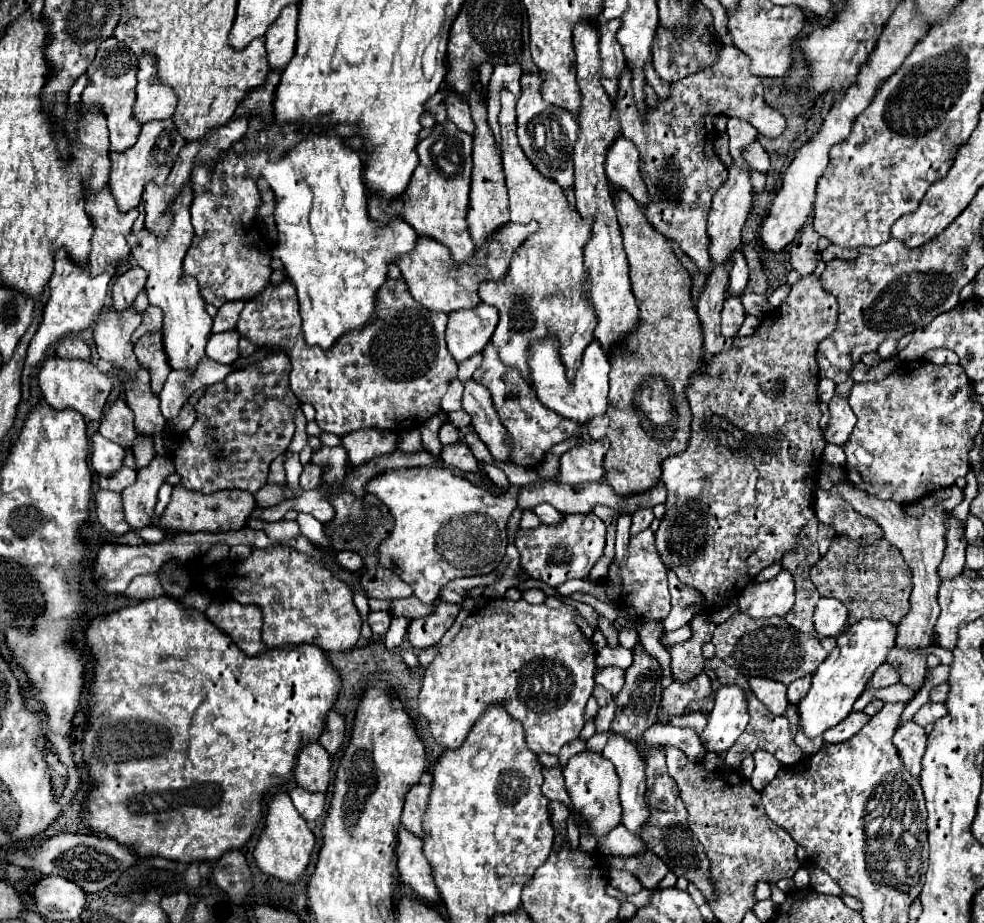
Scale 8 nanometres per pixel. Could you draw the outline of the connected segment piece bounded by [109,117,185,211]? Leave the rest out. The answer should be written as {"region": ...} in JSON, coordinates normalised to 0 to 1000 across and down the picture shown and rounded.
{"region":[[[164,129],[164,131],[153,131],[153,133],[147,133],[143,144],[141,144],[141,151],[135,159],[131,159],[131,164],[115,164],[111,170],[113,170],[113,187],[111,187],[111,203],[117,211],[117,218],[121,222],[123,229],[131,229],[135,224],[141,222],[141,216],[143,216],[143,209],[145,209],[145,203],[151,198],[151,196],[158,196],[158,198],[166,198],[180,172],[180,166],[184,161],[184,157],[188,155],[188,151],[184,148],[184,144],[180,142],[176,129]]]}

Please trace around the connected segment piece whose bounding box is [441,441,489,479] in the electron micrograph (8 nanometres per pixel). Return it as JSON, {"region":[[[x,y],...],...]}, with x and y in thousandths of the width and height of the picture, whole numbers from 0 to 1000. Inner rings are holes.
{"region":[[[468,478],[466,480],[460,480],[460,482],[452,482],[450,489],[448,489],[448,497],[450,497],[450,502],[460,504],[460,506],[468,508],[471,512],[487,512],[489,517],[497,519],[493,515],[493,510],[487,506],[487,502],[481,495],[479,486],[473,480],[468,480]]]}

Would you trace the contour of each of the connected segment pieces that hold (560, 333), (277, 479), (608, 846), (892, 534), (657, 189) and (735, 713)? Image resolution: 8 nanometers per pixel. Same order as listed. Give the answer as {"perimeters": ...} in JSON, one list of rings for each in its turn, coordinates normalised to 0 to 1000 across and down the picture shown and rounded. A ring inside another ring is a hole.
{"perimeters":[[[[515,96],[509,99],[507,138],[517,224],[534,224],[540,237],[548,242],[548,248],[536,257],[521,274],[517,291],[509,304],[489,304],[487,322],[489,326],[507,335],[507,352],[499,369],[505,374],[513,395],[525,398],[529,406],[538,411],[534,389],[538,372],[554,363],[566,363],[570,372],[570,391],[576,398],[576,408],[582,411],[590,395],[590,385],[603,369],[603,359],[609,350],[607,339],[595,324],[592,313],[592,307],[597,304],[597,294],[592,289],[592,268],[599,259],[599,242],[582,222],[578,222],[576,211],[568,198],[550,190],[546,181],[534,170],[523,144],[523,109],[525,105],[521,101]]],[[[284,493],[277,502],[275,502],[275,510],[273,510],[273,519],[271,523],[275,525],[290,525],[290,508],[288,508],[288,495],[290,493]]],[[[627,894],[625,898],[619,900],[619,905],[613,905],[607,909],[607,920],[611,924],[621,924],[621,926],[647,926],[647,924],[655,924],[651,909],[647,909],[647,905],[641,905],[633,894]]],[[[840,499],[834,502],[834,510],[838,510],[845,519],[845,523],[851,528],[853,536],[877,560],[883,560],[891,564],[899,577],[899,584],[908,588],[910,593],[916,595],[918,603],[922,610],[928,614],[928,642],[926,642],[926,664],[916,673],[912,681],[912,699],[922,705],[930,703],[940,703],[944,699],[944,684],[948,684],[950,673],[954,668],[954,655],[952,655],[952,638],[956,632],[954,625],[954,610],[958,606],[960,597],[960,562],[962,556],[958,551],[942,551],[936,560],[924,560],[916,547],[908,543],[895,543],[887,536],[881,536],[873,530],[869,530],[865,523],[859,519],[857,506],[849,506]]],[[[735,49],[731,55],[731,62],[725,70],[718,70],[710,75],[708,79],[690,86],[682,90],[682,101],[678,107],[670,107],[670,114],[666,118],[658,116],[658,127],[651,131],[647,114],[643,109],[643,94],[641,94],[641,77],[635,75],[629,81],[629,96],[627,96],[627,107],[625,107],[625,120],[629,125],[631,133],[631,144],[639,148],[639,153],[645,155],[649,161],[651,170],[651,194],[658,200],[658,211],[660,211],[660,222],[655,224],[655,235],[658,239],[674,252],[678,259],[684,259],[706,285],[708,289],[718,298],[723,296],[723,285],[721,285],[721,257],[718,257],[718,235],[723,226],[723,216],[729,209],[729,205],[739,196],[739,181],[733,177],[733,172],[725,164],[725,127],[729,125],[741,125],[755,129],[769,138],[769,142],[777,148],[792,148],[798,140],[798,127],[782,116],[775,109],[775,92],[773,86],[767,81],[761,81],[761,64],[749,55],[749,51]]],[[[749,742],[733,744],[727,753],[727,766],[718,777],[718,785],[710,796],[712,807],[718,816],[731,818],[739,814],[757,792],[759,781],[761,775],[755,746]]]]}

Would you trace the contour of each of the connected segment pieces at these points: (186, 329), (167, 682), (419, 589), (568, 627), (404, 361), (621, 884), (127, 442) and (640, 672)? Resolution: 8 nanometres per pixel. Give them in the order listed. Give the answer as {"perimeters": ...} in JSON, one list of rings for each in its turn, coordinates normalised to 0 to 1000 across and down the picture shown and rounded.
{"perimeters":[[[[188,198],[184,207],[172,220],[170,233],[174,233],[174,246],[168,257],[158,257],[149,246],[143,250],[131,252],[131,268],[133,276],[137,278],[139,287],[151,296],[147,315],[151,320],[151,328],[166,335],[166,369],[168,382],[176,400],[196,400],[200,391],[208,385],[208,372],[214,361],[214,343],[208,337],[208,326],[202,317],[200,304],[186,296],[186,278],[198,257],[192,224],[196,220],[196,205],[194,198]]],[[[172,647],[149,649],[139,655],[131,655],[121,662],[113,662],[111,666],[99,668],[86,684],[86,699],[97,714],[88,777],[88,785],[97,794],[97,798],[82,803],[84,827],[95,848],[95,855],[90,857],[86,874],[82,879],[82,889],[95,905],[107,905],[123,915],[133,915],[143,928],[158,926],[180,935],[196,935],[221,933],[227,924],[245,920],[255,909],[263,887],[267,885],[267,863],[298,842],[296,837],[306,807],[324,801],[330,785],[330,775],[334,768],[338,768],[342,751],[347,746],[342,725],[332,716],[330,707],[324,701],[286,701],[271,703],[261,712],[251,712],[229,686],[212,675],[204,662],[190,660],[180,649]]],[[[450,504],[389,510],[379,519],[379,523],[371,528],[371,532],[381,536],[401,562],[397,577],[385,588],[385,610],[416,632],[420,645],[428,653],[440,653],[448,636],[464,625],[501,621],[513,601],[515,562],[525,551],[527,530],[527,525],[519,525],[513,536],[501,536],[499,532],[485,528],[477,519],[460,512]]],[[[501,649],[497,653],[493,653],[491,658],[487,658],[485,662],[481,662],[475,671],[471,671],[468,675],[468,681],[464,686],[464,690],[454,697],[452,701],[446,701],[444,703],[446,710],[440,714],[440,718],[434,723],[432,727],[432,733],[430,733],[430,744],[428,744],[428,751],[426,751],[426,770],[428,775],[436,781],[436,788],[438,788],[438,794],[440,798],[452,809],[452,811],[464,811],[468,809],[468,805],[473,803],[475,794],[479,792],[481,783],[491,775],[493,766],[501,764],[501,762],[507,762],[507,764],[513,764],[513,768],[532,783],[534,788],[534,796],[536,796],[536,807],[542,816],[550,818],[550,816],[558,816],[558,818],[568,818],[570,809],[584,803],[595,785],[595,779],[592,779],[592,772],[595,772],[595,764],[597,764],[597,757],[601,755],[601,746],[605,742],[603,738],[603,731],[605,731],[605,710],[607,710],[607,703],[603,699],[601,692],[597,692],[592,688],[592,684],[588,681],[586,673],[584,673],[584,658],[582,655],[572,655],[568,660],[558,660],[554,653],[550,655],[538,655],[534,649],[527,649],[527,651],[519,651],[519,649]]],[[[290,302],[284,309],[273,307],[263,320],[249,326],[241,359],[247,359],[247,365],[251,365],[261,378],[290,378],[298,398],[294,406],[296,424],[306,437],[316,437],[320,441],[320,458],[326,463],[326,467],[347,473],[369,463],[410,469],[414,465],[428,463],[434,454],[438,454],[438,450],[444,450],[448,445],[448,430],[452,428],[456,413],[464,406],[464,393],[452,376],[452,352],[454,341],[432,337],[432,333],[426,333],[424,326],[418,324],[410,302],[393,302],[383,315],[379,350],[375,350],[367,359],[355,359],[347,363],[347,367],[342,367],[336,378],[314,376],[306,359],[306,341],[302,337],[300,311],[294,302]]],[[[625,941],[619,946],[619,959],[623,959],[625,963],[637,967],[637,970],[643,970],[643,967],[649,967],[651,965],[651,957],[643,950],[643,946],[639,944],[633,944],[633,941]]],[[[119,432],[113,437],[111,445],[107,447],[101,469],[109,473],[111,478],[121,480],[123,484],[131,486],[135,482],[137,460],[135,460],[135,445],[129,441],[125,432]]],[[[651,699],[643,705],[643,720],[635,727],[635,742],[625,755],[625,779],[621,783],[621,792],[633,794],[643,805],[653,805],[653,794],[668,783],[668,768],[672,762],[672,725],[670,718],[651,705]]]]}

